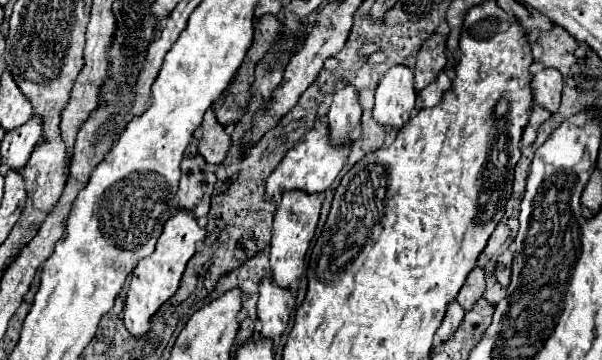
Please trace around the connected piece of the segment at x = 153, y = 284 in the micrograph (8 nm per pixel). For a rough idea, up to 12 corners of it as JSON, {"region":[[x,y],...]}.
{"region":[[189,212],[167,220],[131,274],[123,324],[151,332],[207,232]]}

